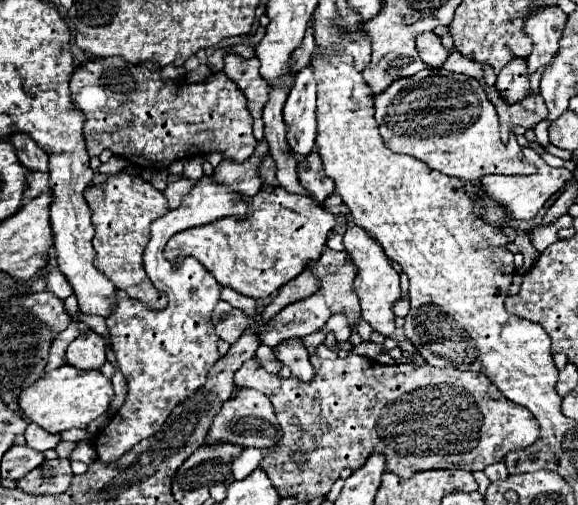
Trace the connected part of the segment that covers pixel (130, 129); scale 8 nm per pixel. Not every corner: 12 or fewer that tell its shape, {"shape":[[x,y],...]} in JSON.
{"shape":[[86,59],[70,91],[90,157],[166,169],[254,153],[234,81]]}

